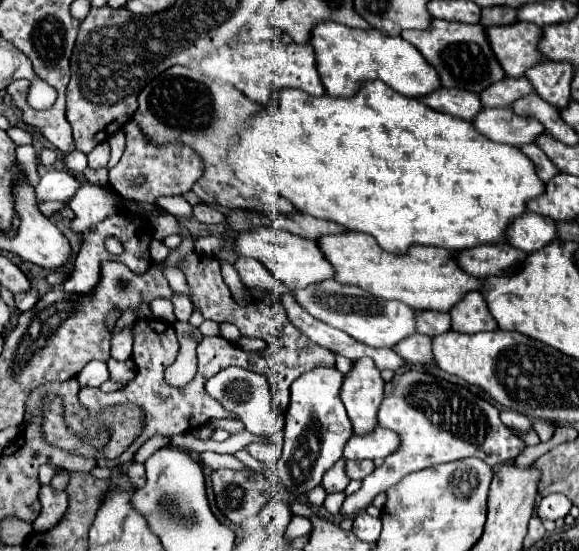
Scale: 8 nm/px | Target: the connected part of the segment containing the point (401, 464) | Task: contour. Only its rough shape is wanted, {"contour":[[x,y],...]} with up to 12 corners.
{"contour":[[423,371],[387,383],[403,447],[345,499],[355,517],[405,475],[525,449],[495,405]]}

